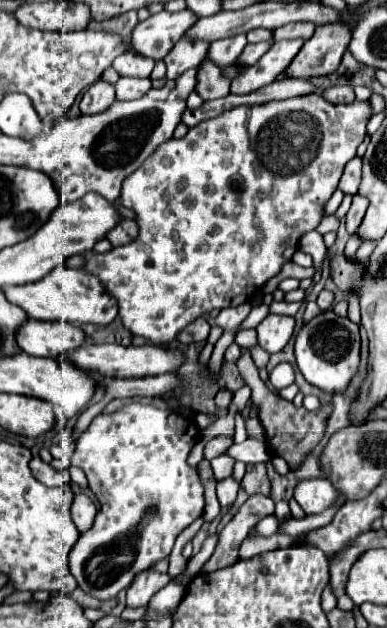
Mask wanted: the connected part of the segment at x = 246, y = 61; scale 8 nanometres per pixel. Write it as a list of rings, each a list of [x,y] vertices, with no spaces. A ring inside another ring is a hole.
[[[260,42],[256,44],[247,44],[236,60],[236,64],[242,67],[250,67],[271,48],[270,42]]]

